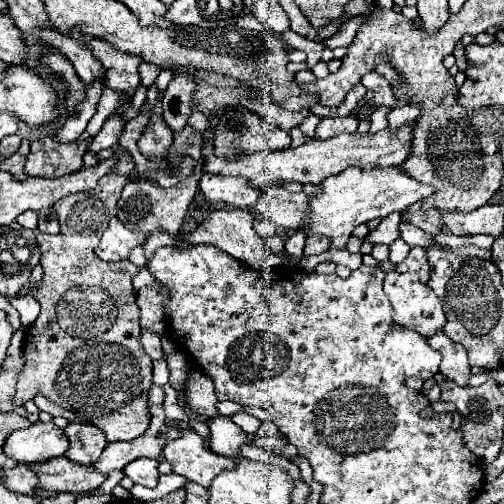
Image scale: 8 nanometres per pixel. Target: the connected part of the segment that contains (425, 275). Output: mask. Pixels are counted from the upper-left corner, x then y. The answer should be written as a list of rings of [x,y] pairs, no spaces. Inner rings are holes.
[[[413,247],[407,255],[407,259],[403,259],[397,267],[395,267],[399,273],[405,273],[405,271],[415,271],[423,283],[429,281],[429,275],[431,275],[431,265],[425,257],[425,251],[421,247]]]

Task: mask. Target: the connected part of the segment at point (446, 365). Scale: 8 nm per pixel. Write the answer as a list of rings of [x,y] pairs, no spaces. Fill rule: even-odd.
[[[437,331],[435,335],[427,337],[429,347],[433,347],[435,351],[439,349],[439,353],[443,355],[439,371],[455,381],[457,385],[467,387],[469,386],[469,379],[471,377],[471,368],[465,355],[465,349],[461,343],[451,341],[443,331]]]

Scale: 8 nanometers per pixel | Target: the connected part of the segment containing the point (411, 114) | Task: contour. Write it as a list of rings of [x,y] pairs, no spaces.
[[[397,105],[387,113],[387,121],[389,121],[389,131],[395,133],[399,127],[413,123],[419,117],[419,109],[413,105]]]

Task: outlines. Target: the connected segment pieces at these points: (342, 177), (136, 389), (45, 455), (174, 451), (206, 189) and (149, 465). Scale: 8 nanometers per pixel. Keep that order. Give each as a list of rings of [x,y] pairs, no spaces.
[[[349,167],[343,173],[335,177],[323,179],[319,185],[317,195],[309,195],[307,203],[307,221],[303,227],[305,235],[325,235],[331,239],[329,249],[345,249],[347,239],[351,237],[353,229],[369,219],[387,217],[393,211],[405,211],[413,203],[429,197],[435,189],[423,183],[417,183],[415,179],[407,177],[397,167],[385,167],[385,169],[371,169],[361,171],[357,167]]]
[[[115,145],[111,149],[113,149],[113,155],[119,159],[119,163],[113,167],[109,175],[105,175],[99,181],[99,185],[93,191],[69,195],[61,199],[59,203],[55,203],[55,213],[59,215],[61,233],[37,235],[37,243],[41,247],[43,279],[37,289],[31,289],[31,285],[27,283],[21,289],[20,295],[33,293],[33,297],[41,305],[41,313],[35,319],[35,323],[25,329],[25,343],[23,343],[25,363],[19,371],[17,389],[13,395],[13,405],[23,405],[35,393],[41,393],[49,401],[77,413],[81,419],[95,423],[105,433],[109,443],[131,441],[147,431],[149,427],[147,395],[149,395],[149,389],[153,387],[151,357],[143,351],[139,343],[139,307],[135,303],[135,289],[131,285],[131,277],[139,271],[139,267],[135,267],[127,259],[107,263],[97,259],[97,255],[93,253],[103,229],[107,227],[109,219],[113,219],[117,213],[119,195],[127,183],[127,175],[135,167],[135,163],[131,161],[131,155],[123,155],[125,149],[121,145]]]
[[[33,423],[27,429],[13,431],[3,449],[5,453],[15,459],[17,463],[35,463],[47,461],[51,457],[63,455],[69,447],[69,439],[65,437],[63,429],[55,423]]]
[[[167,419],[167,425],[181,433],[177,439],[167,441],[163,451],[163,457],[171,463],[173,473],[209,487],[217,473],[221,473],[223,469],[233,469],[235,461],[211,451],[207,437],[201,437],[195,429],[183,429],[173,419]]]
[[[203,175],[199,181],[199,191],[207,203],[221,203],[231,209],[247,209],[257,201],[259,195],[245,179],[221,175]]]
[[[139,457],[135,461],[131,461],[125,467],[125,475],[131,477],[135,483],[145,485],[145,487],[155,487],[159,481],[159,471],[157,471],[159,461],[155,459],[147,459],[147,457]]]

